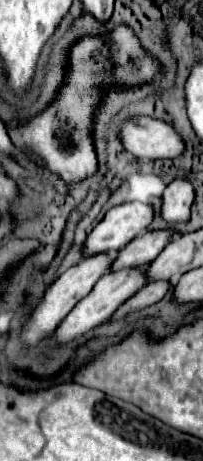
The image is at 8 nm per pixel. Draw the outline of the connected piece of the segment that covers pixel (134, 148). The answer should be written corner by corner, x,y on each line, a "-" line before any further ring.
147,116
127,118
119,128
119,140
127,152
133,152
141,160
175,158
175,154
183,154
179,134
165,122

